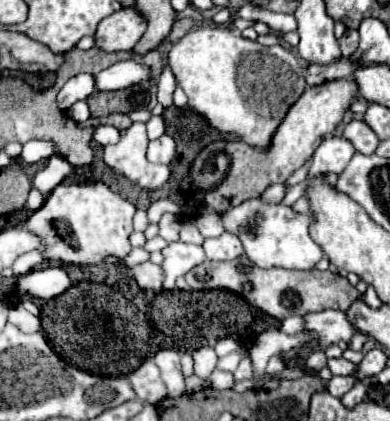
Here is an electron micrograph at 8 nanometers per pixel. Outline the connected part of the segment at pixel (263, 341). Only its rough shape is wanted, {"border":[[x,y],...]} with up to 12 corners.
{"border":[[262,331],[250,349],[254,377],[260,379],[272,355],[304,345],[314,333],[284,335]]}

